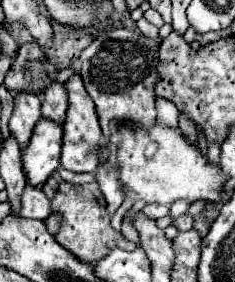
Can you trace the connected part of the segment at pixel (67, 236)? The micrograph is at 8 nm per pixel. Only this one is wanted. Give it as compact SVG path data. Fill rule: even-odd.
M59 181L57 193L51 199L51 213L61 215L61 227L55 233L57 243L63 245L65 249L69 249L81 261L97 263L115 247L121 247L125 251L133 251L137 247L135 243L127 241L119 231L115 231L111 227L111 219L105 209L105 201L95 193L95 189L91 185L75 185L75 183Z

